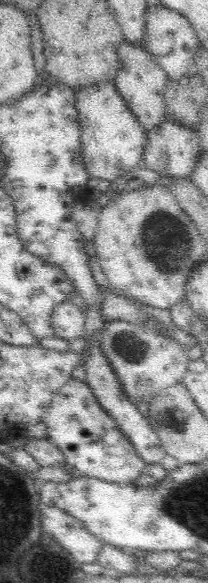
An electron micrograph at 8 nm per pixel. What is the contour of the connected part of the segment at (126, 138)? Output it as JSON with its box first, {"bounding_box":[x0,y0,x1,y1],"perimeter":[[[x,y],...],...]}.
{"bounding_box":[75,82,147,182],"perimeter":[[[106,82],[100,86],[78,88],[75,94],[81,127],[82,159],[88,179],[111,182],[136,166],[143,165],[143,147],[147,140],[144,128],[140,127],[136,116],[128,110],[115,84]]]}

